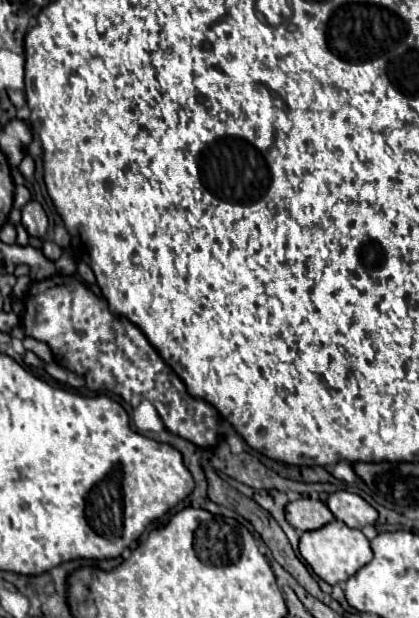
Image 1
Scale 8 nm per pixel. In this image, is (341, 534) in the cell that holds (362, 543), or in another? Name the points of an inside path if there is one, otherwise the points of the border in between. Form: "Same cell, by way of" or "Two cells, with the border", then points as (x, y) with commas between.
Same cell, by way of (352, 543)

